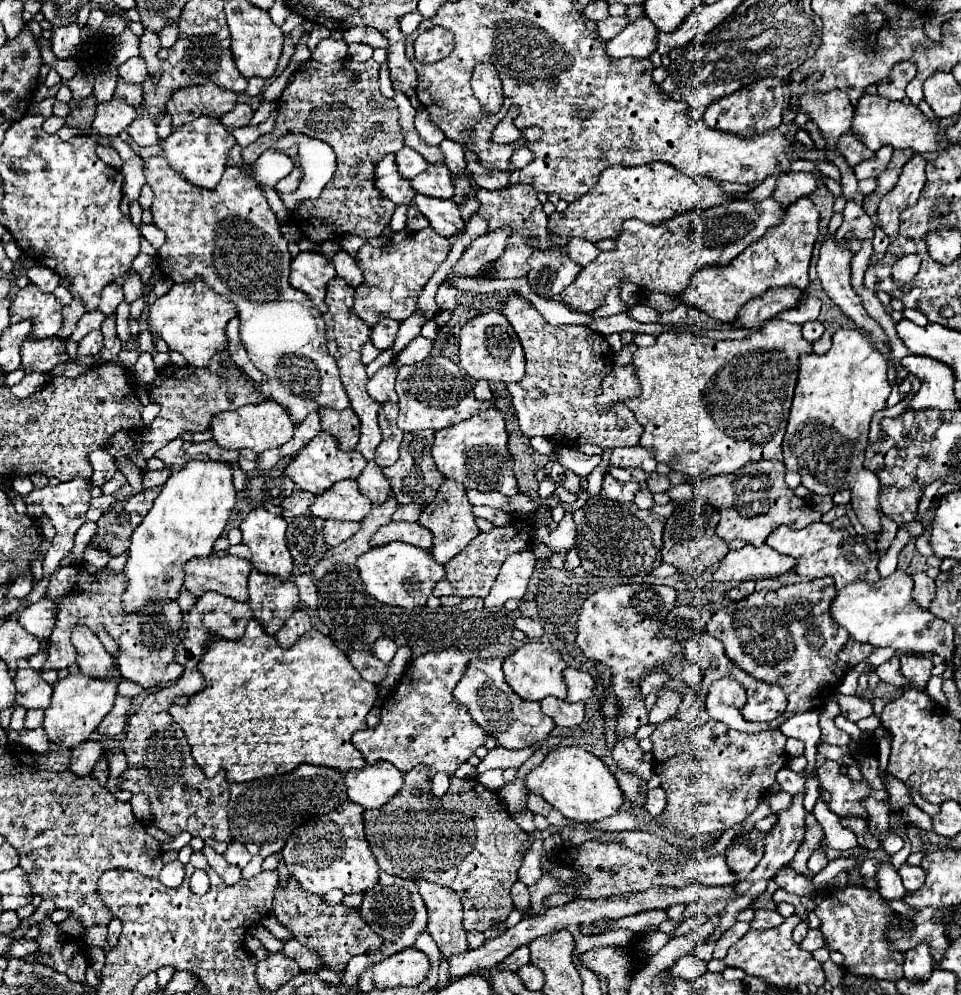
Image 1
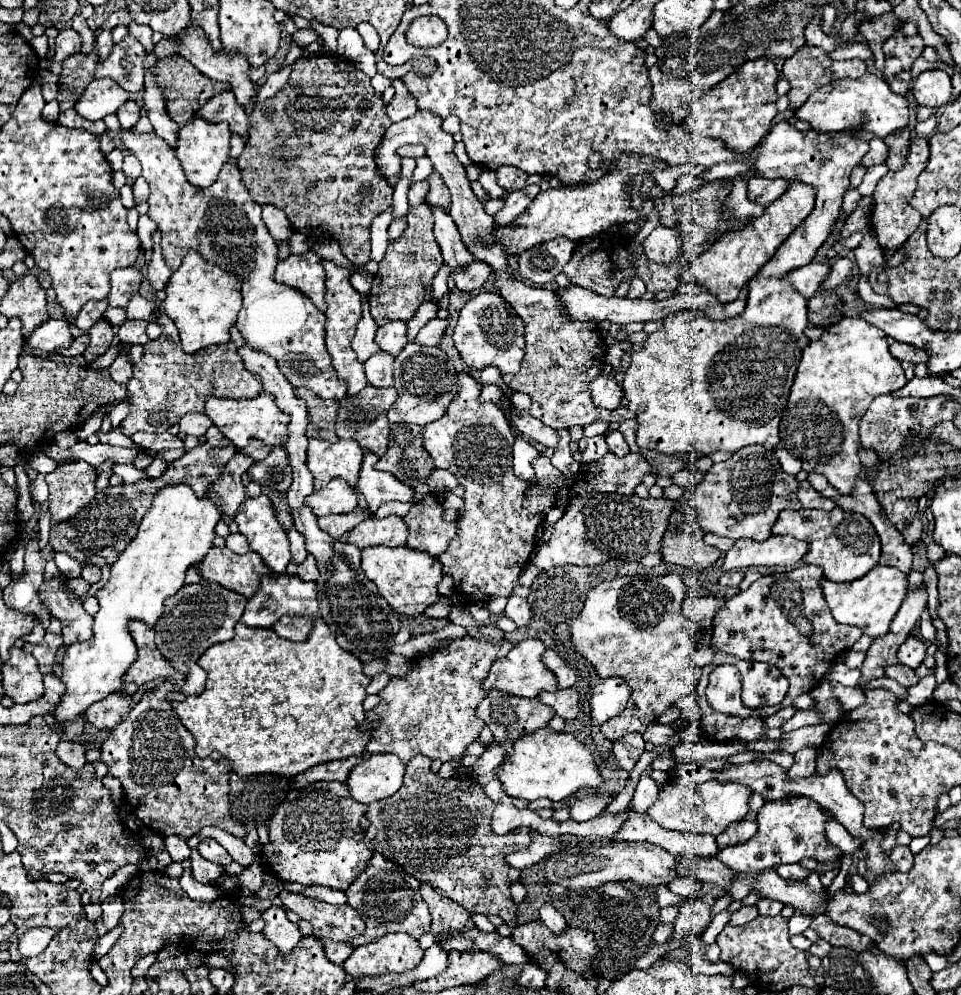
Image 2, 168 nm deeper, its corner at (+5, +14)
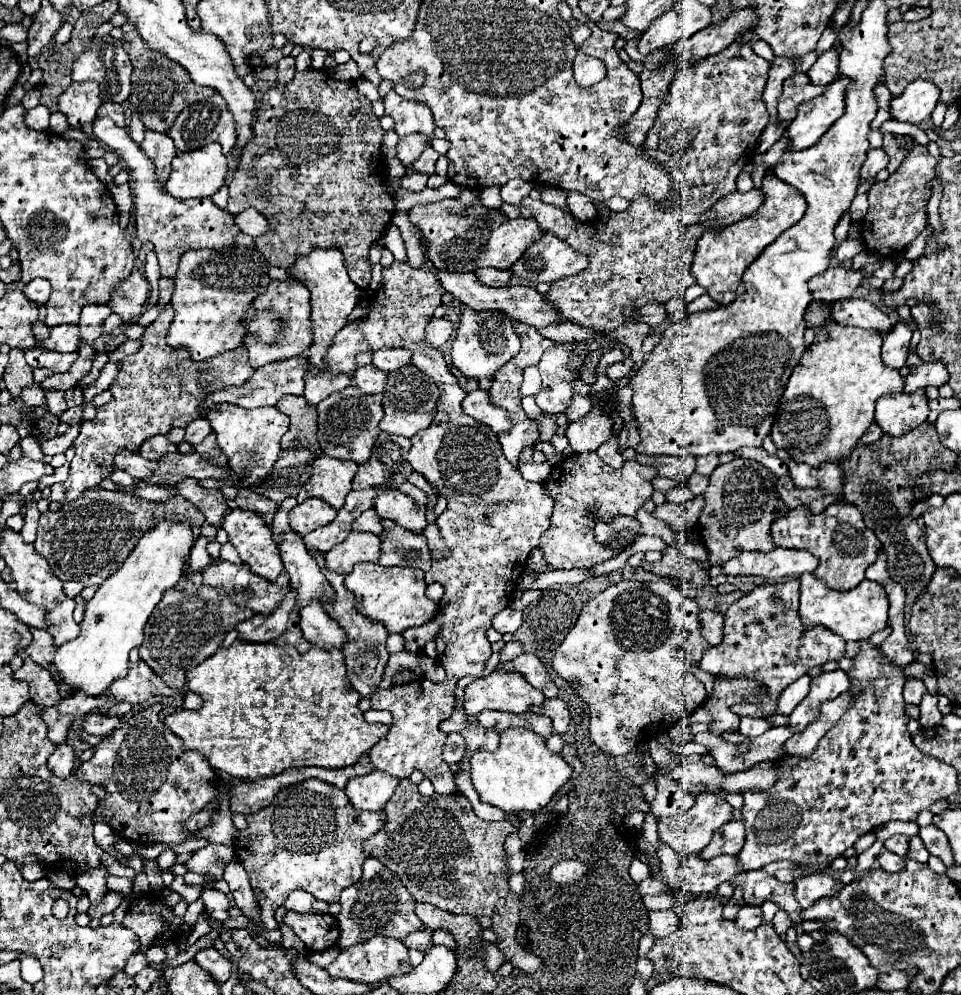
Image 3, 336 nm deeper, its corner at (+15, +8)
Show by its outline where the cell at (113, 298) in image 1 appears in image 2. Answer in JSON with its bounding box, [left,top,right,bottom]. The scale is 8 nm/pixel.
[108,267,144,307]

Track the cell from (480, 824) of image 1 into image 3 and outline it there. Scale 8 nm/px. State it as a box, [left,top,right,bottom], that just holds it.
[364,779,544,973]

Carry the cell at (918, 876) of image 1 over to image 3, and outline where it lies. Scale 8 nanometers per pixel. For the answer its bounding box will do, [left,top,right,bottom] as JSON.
[878,849,904,873]

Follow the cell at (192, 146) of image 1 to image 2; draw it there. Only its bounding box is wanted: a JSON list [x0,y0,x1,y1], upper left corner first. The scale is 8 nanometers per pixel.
[176,117,230,187]

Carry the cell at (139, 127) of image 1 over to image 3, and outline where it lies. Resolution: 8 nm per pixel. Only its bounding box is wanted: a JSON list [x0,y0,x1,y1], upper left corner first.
[98,103,126,127]

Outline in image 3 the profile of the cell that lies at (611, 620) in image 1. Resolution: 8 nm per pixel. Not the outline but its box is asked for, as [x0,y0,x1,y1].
[552,581,710,757]

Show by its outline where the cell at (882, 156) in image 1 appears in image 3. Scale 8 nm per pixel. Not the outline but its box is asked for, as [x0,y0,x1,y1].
[860,149,888,179]

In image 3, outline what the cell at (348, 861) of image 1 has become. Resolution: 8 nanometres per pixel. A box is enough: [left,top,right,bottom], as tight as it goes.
[234,779,384,931]

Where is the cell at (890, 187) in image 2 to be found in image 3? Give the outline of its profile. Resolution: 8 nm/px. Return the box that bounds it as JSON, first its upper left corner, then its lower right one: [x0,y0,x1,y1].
[862,145,936,255]

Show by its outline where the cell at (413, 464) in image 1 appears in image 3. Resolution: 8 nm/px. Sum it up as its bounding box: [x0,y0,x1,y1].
[352,431,412,489]

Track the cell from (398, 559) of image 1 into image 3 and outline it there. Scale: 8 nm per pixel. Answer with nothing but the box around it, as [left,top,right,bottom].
[344,563,436,633]

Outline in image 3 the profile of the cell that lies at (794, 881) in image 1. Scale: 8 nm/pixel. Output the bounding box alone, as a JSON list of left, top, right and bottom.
[794,873,844,907]

